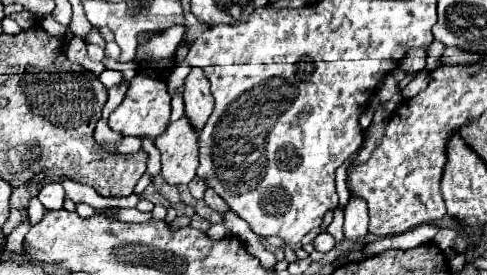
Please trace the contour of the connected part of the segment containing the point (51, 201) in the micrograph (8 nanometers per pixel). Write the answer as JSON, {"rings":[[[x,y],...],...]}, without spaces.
{"rings":[[[50,183],[50,185],[46,185],[46,187],[40,191],[38,199],[40,199],[42,205],[44,205],[46,209],[50,209],[50,211],[62,209],[62,205],[64,205],[64,187],[62,187],[60,183]]]}

